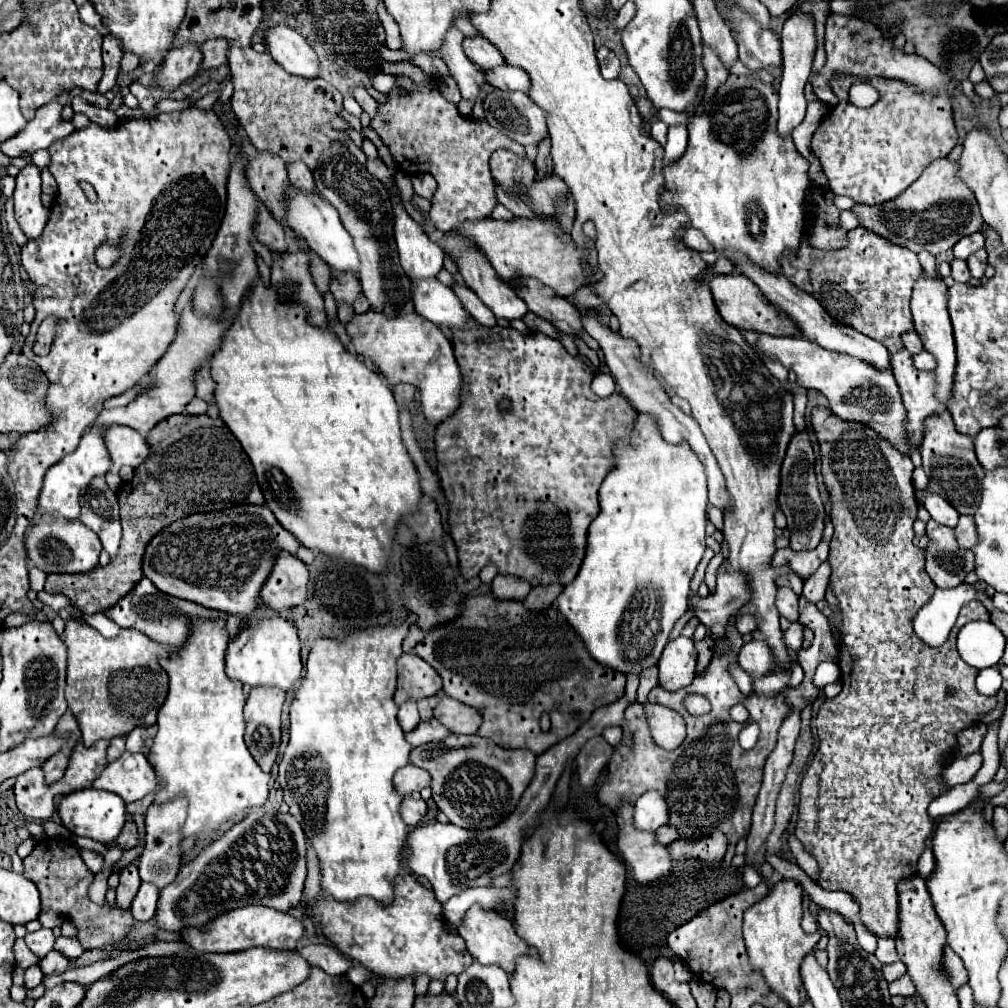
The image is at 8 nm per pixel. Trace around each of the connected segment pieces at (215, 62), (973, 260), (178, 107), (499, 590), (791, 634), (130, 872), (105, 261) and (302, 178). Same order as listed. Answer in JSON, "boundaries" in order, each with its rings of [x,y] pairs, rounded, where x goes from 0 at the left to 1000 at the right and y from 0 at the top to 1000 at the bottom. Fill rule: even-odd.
{"boundaries":[[[[210,39],[210,41],[204,41],[198,45],[198,51],[200,51],[200,64],[198,64],[198,70],[194,72],[194,76],[204,70],[204,68],[210,68],[210,66],[218,66],[222,63],[226,63],[226,51],[228,43],[222,41],[222,39]]],[[[978,247],[968,249],[968,251],[962,253],[958,259],[960,259],[960,265],[962,265],[964,275],[974,277],[974,275],[976,275],[976,269],[978,269],[978,263],[980,263],[980,259],[978,259]]],[[[161,98],[155,104],[155,112],[165,112],[165,110],[183,110],[190,104],[190,100],[173,100],[173,98]]],[[[492,570],[488,576],[488,588],[492,594],[514,594],[518,596],[526,588],[526,578],[510,570]]],[[[790,616],[790,618],[786,618],[786,620],[784,620],[784,624],[778,628],[778,638],[780,638],[780,642],[784,642],[784,644],[788,644],[788,646],[792,646],[792,644],[796,642],[796,636],[798,636],[796,626],[798,626],[798,622],[796,622],[792,616]]],[[[129,856],[125,862],[119,864],[119,878],[115,882],[115,898],[117,902],[127,902],[133,888],[137,886],[139,880],[139,868],[137,868],[137,860],[135,856]]],[[[103,241],[101,245],[97,245],[97,249],[95,249],[95,261],[97,261],[97,265],[101,265],[101,267],[105,267],[105,265],[111,265],[117,257],[121,255],[121,247],[119,247],[119,243],[115,241],[115,243],[109,243],[109,241]]],[[[288,162],[286,174],[288,174],[288,182],[292,182],[296,188],[304,188],[308,191],[313,191],[313,184],[312,184],[310,172],[304,166],[304,162]]]]}

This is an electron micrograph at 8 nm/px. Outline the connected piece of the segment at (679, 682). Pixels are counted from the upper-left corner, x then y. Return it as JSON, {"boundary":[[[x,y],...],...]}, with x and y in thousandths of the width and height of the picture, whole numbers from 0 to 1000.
{"boundary":[[[673,632],[661,638],[657,654],[653,656],[655,682],[661,686],[673,686],[687,678],[690,670],[690,644],[683,632]]]}

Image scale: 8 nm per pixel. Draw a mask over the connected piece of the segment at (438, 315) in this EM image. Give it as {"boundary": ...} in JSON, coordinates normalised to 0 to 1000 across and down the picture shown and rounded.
{"boundary":[[[435,277],[409,281],[409,297],[413,311],[437,324],[458,326],[462,322],[464,311],[458,305],[456,297]]]}

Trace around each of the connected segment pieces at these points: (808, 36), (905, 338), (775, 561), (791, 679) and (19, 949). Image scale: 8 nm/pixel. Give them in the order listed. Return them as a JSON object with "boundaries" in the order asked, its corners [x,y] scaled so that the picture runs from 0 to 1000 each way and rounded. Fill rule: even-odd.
{"boundaries":[[[[786,13],[778,21],[778,29],[774,33],[776,37],[776,49],[778,49],[778,74],[774,80],[774,116],[772,116],[772,130],[774,134],[784,134],[788,126],[792,126],[800,112],[800,98],[798,98],[798,84],[806,70],[806,61],[812,49],[810,41],[810,21],[800,13]]],[[[897,328],[895,330],[895,340],[897,340],[897,346],[901,346],[905,352],[909,352],[909,350],[913,350],[917,346],[909,328]]],[[[821,517],[819,519],[819,525],[817,525],[817,535],[815,535],[815,541],[812,541],[808,547],[786,547],[784,543],[780,545],[772,545],[766,553],[766,563],[784,563],[788,568],[792,568],[794,572],[802,572],[806,570],[819,555],[821,555],[821,539],[825,535],[825,519]]],[[[786,658],[784,660],[784,664],[782,664],[782,682],[792,682],[794,680],[794,676],[796,676],[796,672],[798,672],[798,668],[796,668],[796,662],[792,660],[792,658]]],[[[16,932],[14,945],[16,945],[16,957],[18,957],[18,959],[28,961],[30,957],[36,957],[36,947],[26,939],[24,932]]]]}

